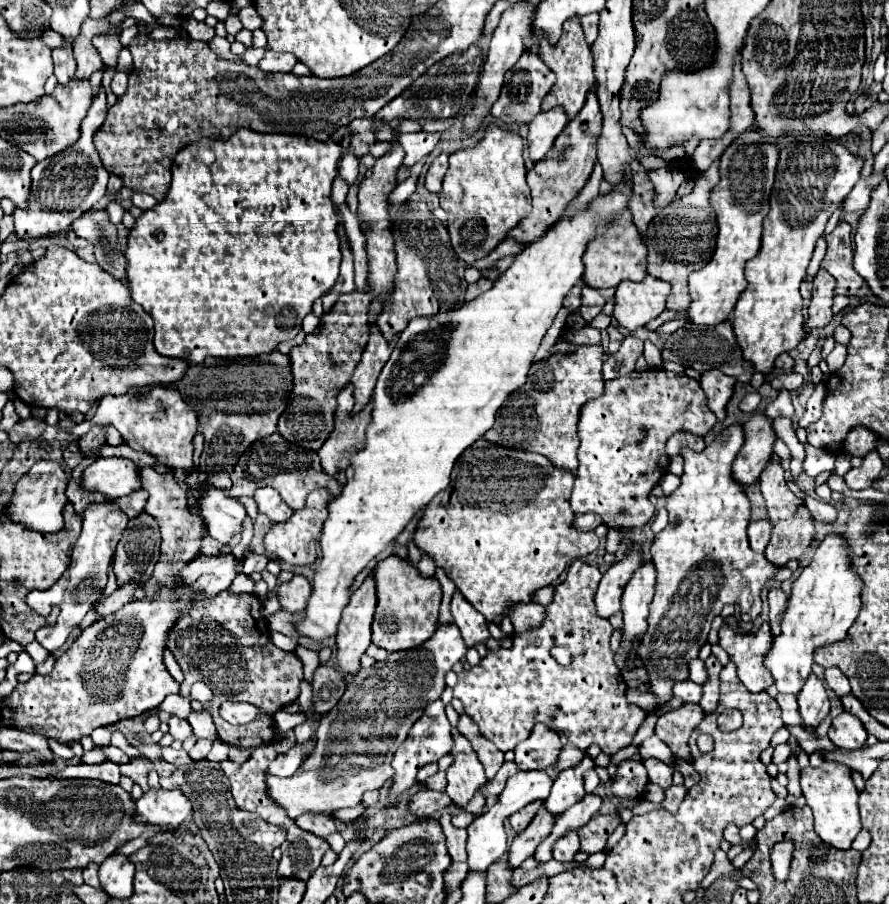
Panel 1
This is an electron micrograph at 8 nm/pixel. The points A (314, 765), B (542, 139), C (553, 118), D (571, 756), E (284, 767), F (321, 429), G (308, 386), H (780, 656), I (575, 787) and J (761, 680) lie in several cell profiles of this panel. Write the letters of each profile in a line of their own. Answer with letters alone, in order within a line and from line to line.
A
B C
D
E
F G
H
I
J

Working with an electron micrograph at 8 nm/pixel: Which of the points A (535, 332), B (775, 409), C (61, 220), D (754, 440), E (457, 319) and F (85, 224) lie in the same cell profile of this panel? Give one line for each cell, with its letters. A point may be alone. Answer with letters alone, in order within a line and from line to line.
A E
B
C
D
F

